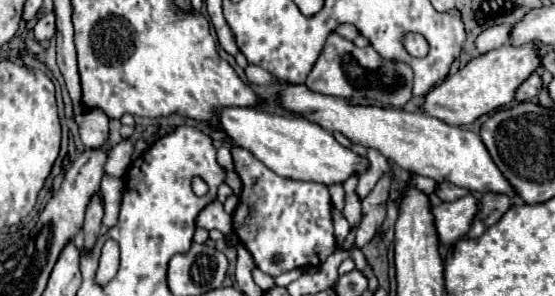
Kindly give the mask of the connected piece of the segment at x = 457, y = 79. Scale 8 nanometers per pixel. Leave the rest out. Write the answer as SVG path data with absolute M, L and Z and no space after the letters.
M503 44L501 48L481 54L465 64L459 72L439 82L433 90L425 94L425 102L421 110L429 116L435 116L453 126L469 126L483 114L489 114L509 102L513 102L515 90L519 84L539 66L539 56L535 54L533 44L525 44L521 48L513 48L511 44Z

